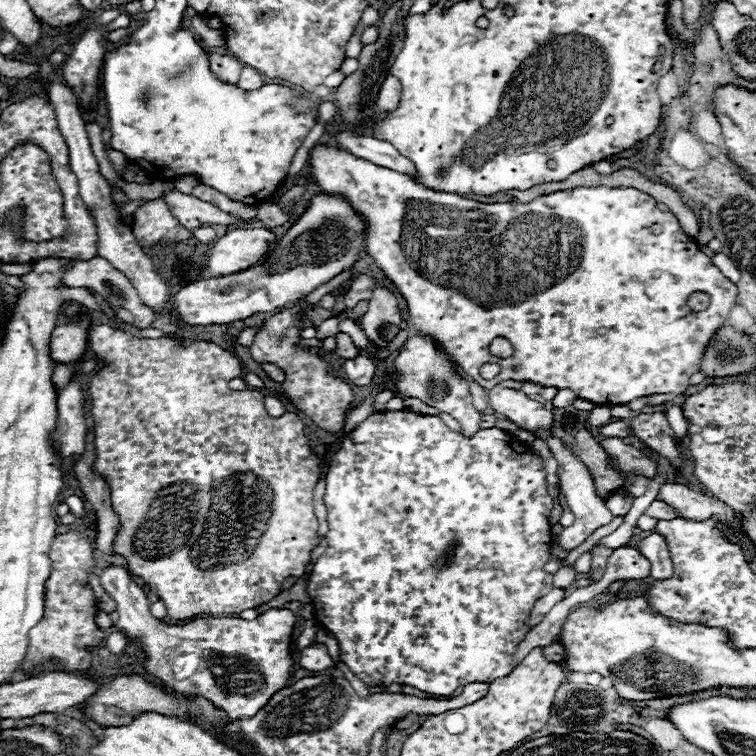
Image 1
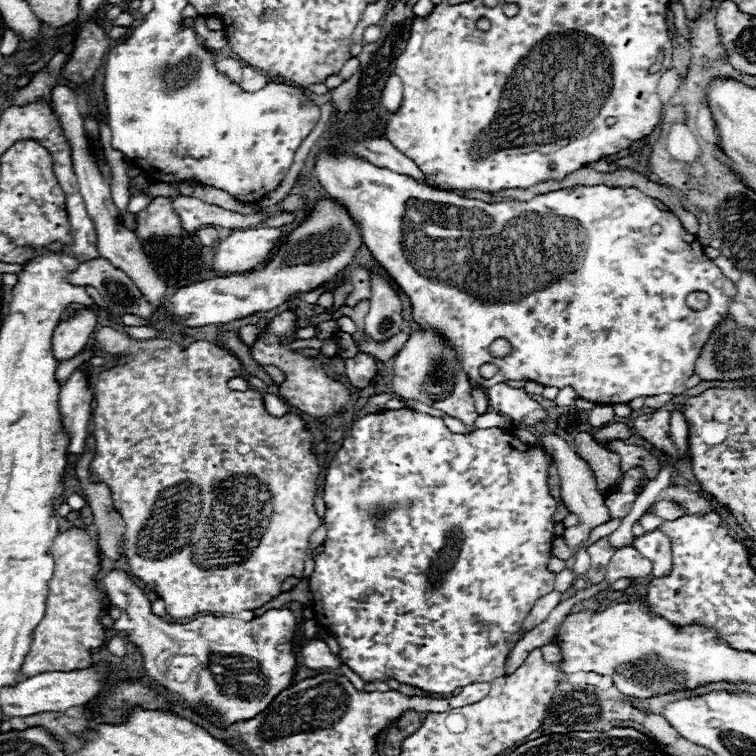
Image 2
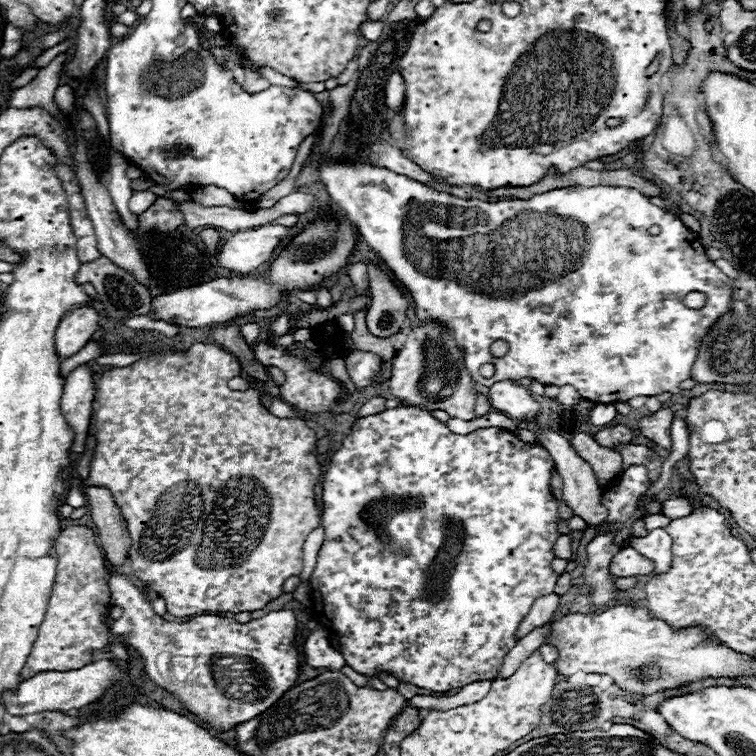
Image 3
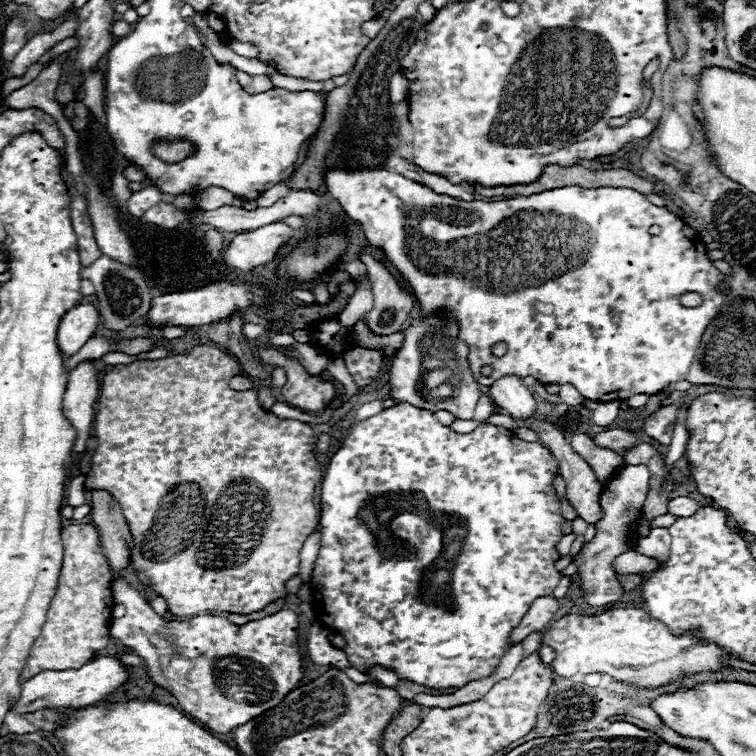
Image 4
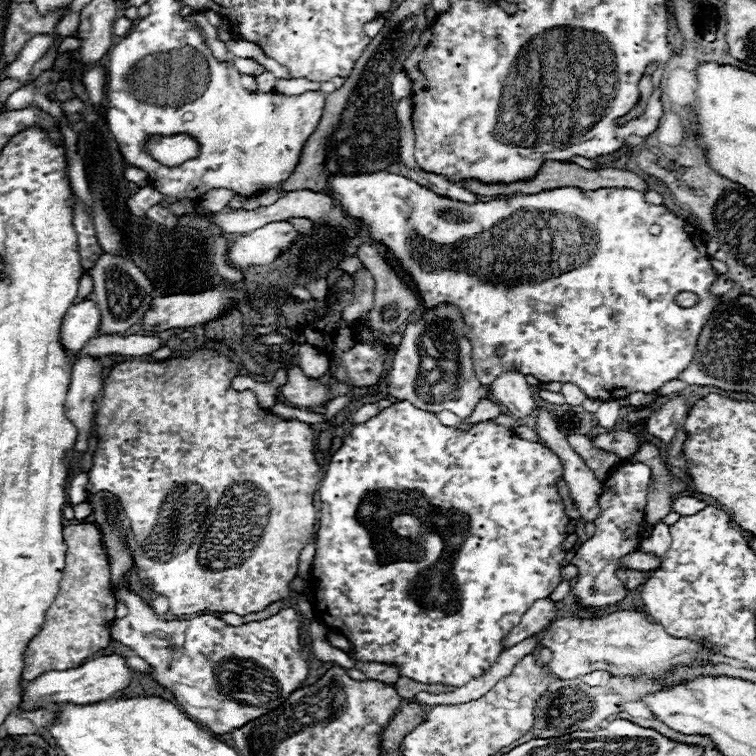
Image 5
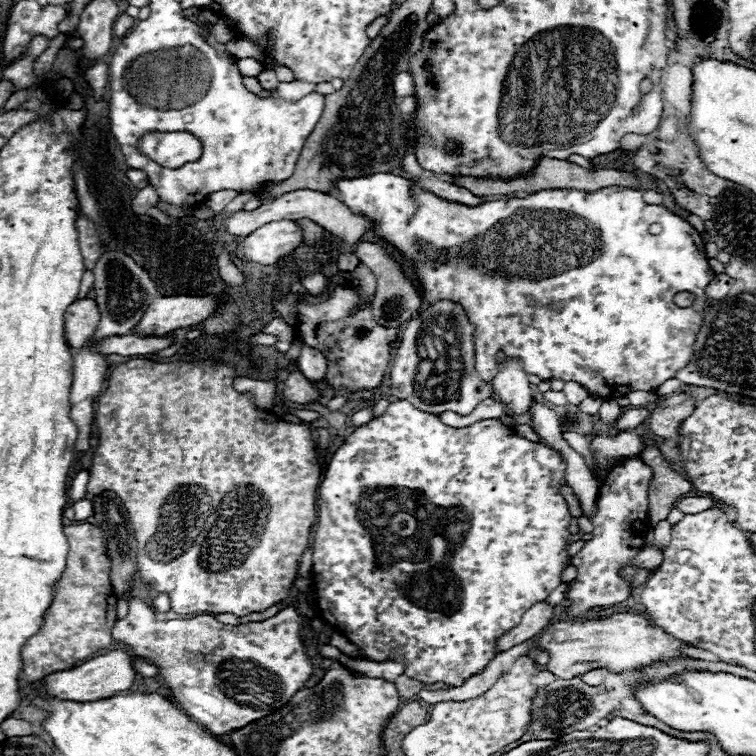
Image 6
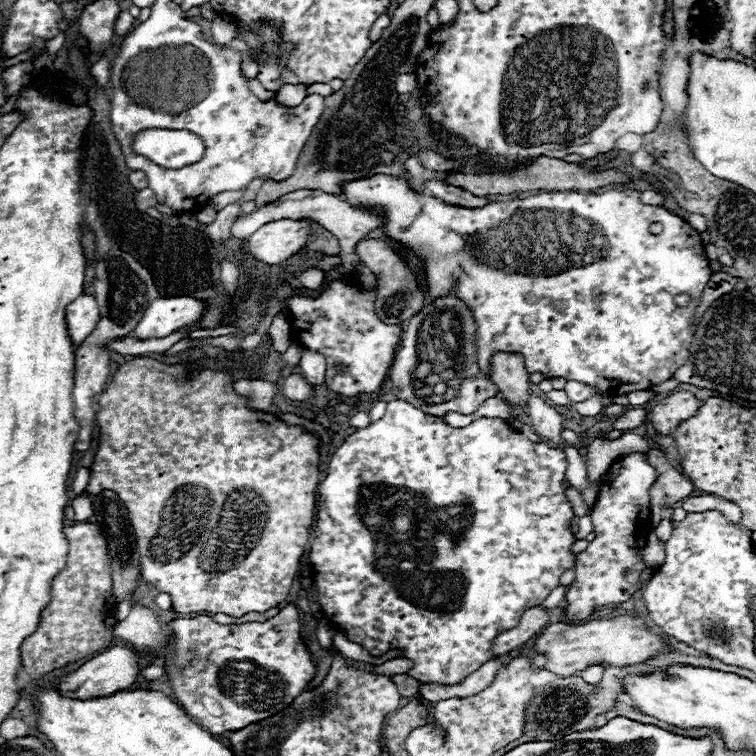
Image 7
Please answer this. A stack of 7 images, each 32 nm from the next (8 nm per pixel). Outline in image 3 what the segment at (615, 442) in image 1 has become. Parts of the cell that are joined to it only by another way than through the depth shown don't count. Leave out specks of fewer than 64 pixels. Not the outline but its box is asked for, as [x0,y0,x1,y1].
[620,446,662,482]

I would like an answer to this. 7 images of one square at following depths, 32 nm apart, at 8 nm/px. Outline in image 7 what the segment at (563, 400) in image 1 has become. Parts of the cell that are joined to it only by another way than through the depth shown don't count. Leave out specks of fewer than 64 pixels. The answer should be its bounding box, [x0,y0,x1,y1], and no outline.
[564,380,600,402]

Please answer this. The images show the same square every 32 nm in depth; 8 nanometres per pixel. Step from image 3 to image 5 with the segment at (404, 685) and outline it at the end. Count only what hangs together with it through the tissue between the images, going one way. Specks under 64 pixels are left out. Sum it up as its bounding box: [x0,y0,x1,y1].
[394,676,434,698]

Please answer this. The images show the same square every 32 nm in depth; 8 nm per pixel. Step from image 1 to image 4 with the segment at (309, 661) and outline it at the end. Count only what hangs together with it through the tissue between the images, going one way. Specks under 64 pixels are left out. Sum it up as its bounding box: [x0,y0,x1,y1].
[308,624,352,668]

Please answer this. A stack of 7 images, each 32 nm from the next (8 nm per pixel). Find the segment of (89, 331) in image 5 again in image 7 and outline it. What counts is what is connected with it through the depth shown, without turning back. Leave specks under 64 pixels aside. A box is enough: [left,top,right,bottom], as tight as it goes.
[66,292,100,346]

